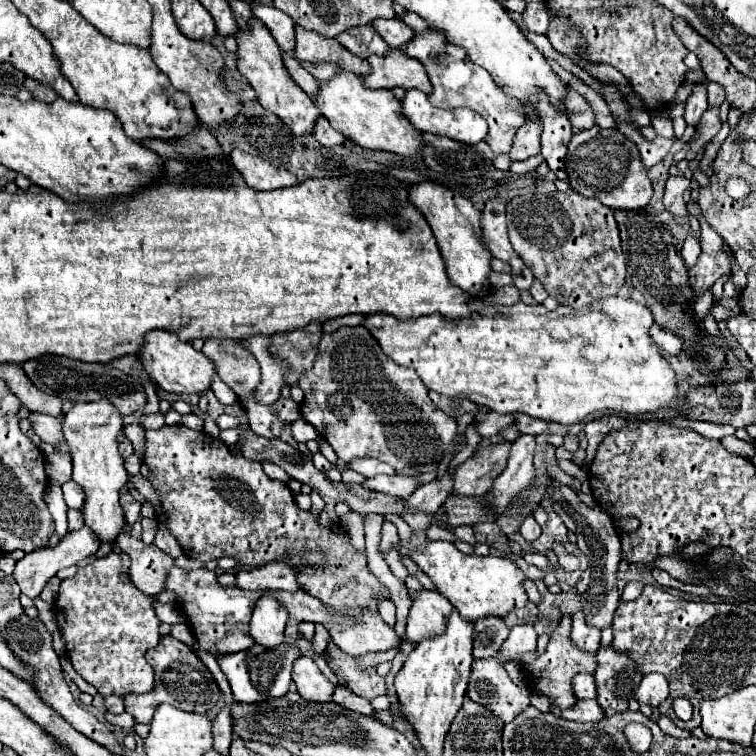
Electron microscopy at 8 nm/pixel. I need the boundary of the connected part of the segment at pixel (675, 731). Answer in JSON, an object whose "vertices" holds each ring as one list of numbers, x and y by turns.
{"vertices":[[659,715,659,719,657,719,657,725,661,727,661,731,663,731,663,733,667,733,667,735,673,735,673,737,689,737,689,735,691,735,689,731,675,727,675,723,673,723,673,721,671,721,667,715]]}

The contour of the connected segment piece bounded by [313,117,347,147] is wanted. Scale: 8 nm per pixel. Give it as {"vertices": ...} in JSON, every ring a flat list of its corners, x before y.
{"vertices":[[321,117,321,121,317,123,317,129,313,129,313,137,315,137,323,147,337,147,337,145,343,145,343,143,347,141,347,137,341,135,339,131,335,131,325,117]]}

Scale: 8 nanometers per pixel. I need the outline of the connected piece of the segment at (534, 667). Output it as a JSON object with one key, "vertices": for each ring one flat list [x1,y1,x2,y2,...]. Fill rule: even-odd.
{"vertices":[[565,613,561,617,561,623,559,627,553,631,551,639,549,639,549,645,545,647,543,653,537,653,537,651,529,651,529,653,521,653,519,657,513,659,513,663,517,667,521,667,523,675,527,677,527,683,531,683,531,689,533,691,539,691,543,695,547,695,551,699,553,705,559,705,561,709,569,709,577,703,577,697,573,693,573,687,571,687,571,681,577,673,593,673,597,669,597,659,595,659,595,653,587,653,583,649,579,649,571,639,571,615]]}

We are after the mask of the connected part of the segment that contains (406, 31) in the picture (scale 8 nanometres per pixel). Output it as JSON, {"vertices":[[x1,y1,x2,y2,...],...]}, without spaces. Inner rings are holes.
{"vertices":[[375,19,371,25,383,37,383,41,393,49,403,47,413,37,413,31,401,19]]}

